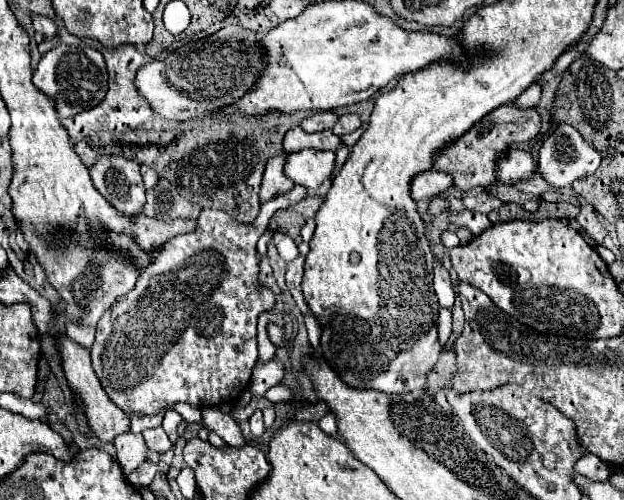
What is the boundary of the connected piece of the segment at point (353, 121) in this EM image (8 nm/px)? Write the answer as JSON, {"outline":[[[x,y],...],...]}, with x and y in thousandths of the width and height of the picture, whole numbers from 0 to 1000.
{"outline":[[[546,230],[543,242],[537,246],[534,254],[534,266],[537,270],[556,270],[556,266],[566,266],[569,258],[579,254],[579,242],[572,230]]]}

